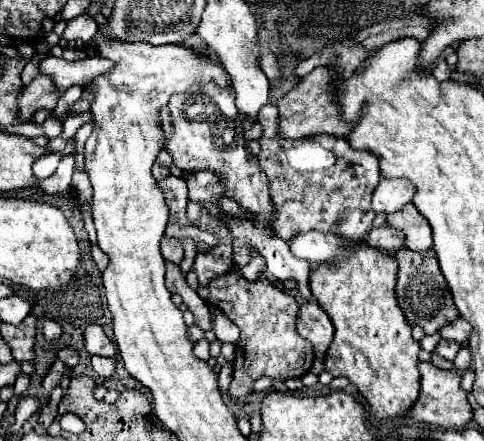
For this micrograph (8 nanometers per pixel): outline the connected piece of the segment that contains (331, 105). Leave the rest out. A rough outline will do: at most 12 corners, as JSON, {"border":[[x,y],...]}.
{"border":[[318,66],[278,100],[280,134],[346,138],[336,70]]}

